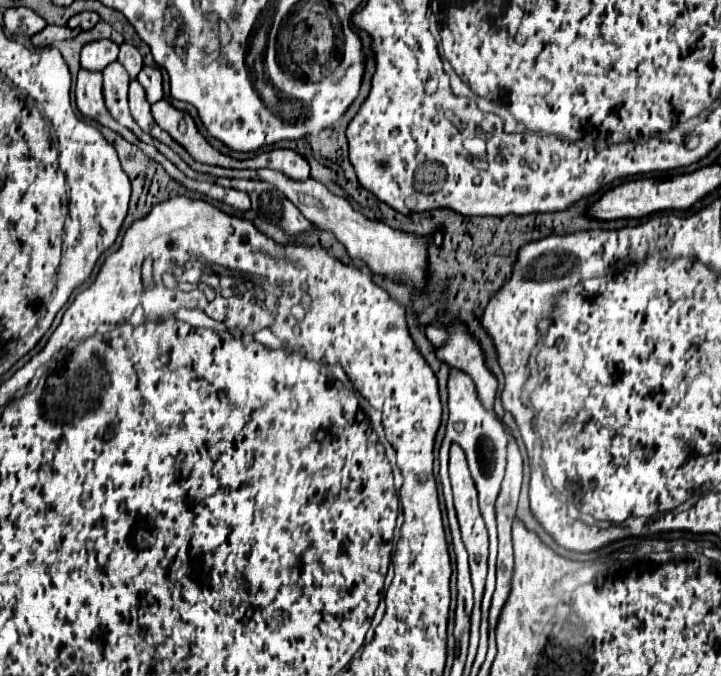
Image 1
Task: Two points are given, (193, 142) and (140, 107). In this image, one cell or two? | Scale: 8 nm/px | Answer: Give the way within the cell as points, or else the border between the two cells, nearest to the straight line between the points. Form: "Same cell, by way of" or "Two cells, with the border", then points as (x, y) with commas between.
Two cells, with the border (151, 104), (151, 112), (153, 118), (155, 119), (155, 122), (157, 122), (158, 125)

